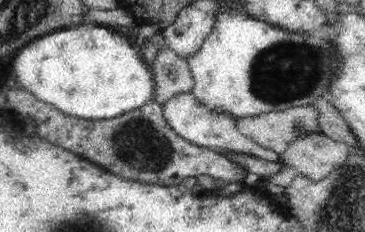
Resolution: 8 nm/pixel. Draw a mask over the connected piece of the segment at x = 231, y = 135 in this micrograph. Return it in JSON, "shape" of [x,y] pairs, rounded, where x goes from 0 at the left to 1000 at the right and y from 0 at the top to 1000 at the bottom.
{"shape":[[[499,397],[463,427],[447,457],[449,509],[455,509],[463,543],[504,599],[548,634],[575,638],[589,651],[625,647],[641,659],[660,659],[745,703],[762,694],[762,664],[740,651],[723,659],[723,642],[685,595],[663,582],[649,552],[647,513],[614,474],[592,474],[592,466],[570,466],[551,444],[526,397]]]}

